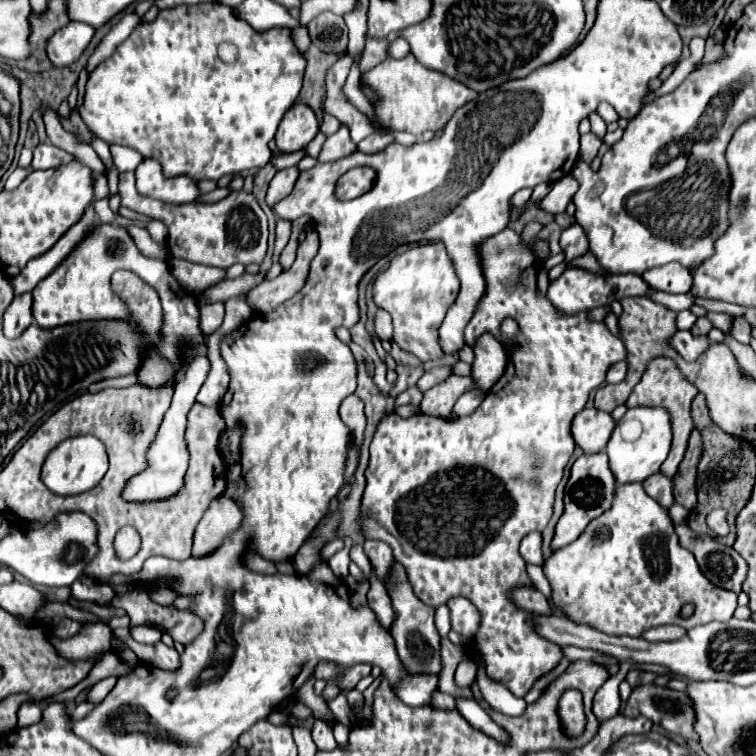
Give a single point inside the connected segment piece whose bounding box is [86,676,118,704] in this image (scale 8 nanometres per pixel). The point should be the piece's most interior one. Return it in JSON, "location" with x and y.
{"location":[98,691]}

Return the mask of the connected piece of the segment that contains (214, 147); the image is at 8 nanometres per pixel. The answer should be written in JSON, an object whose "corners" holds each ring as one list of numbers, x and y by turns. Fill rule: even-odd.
{"corners":[[204,2,204,4,194,4,194,6,176,6,176,8,168,8,168,10,160,10,160,14,156,16,156,20,152,22,140,22,132,34,116,46,114,54,110,58,106,58,102,64,98,64,86,82,86,92,84,92,84,102,80,106,80,118,84,120,84,124,88,126,88,130,98,136,100,140,108,142,108,144,122,144,122,146,132,146,136,148,144,158,154,158,162,164,164,176,180,176,186,174,194,180,218,180,224,174,230,172,240,172,240,170,248,170,248,168,260,168,266,166,272,158,272,152,268,148,268,142,274,138,276,128,284,116,284,112,296,102,300,90,302,90,302,78,304,78,304,70,306,70,306,58,304,54,296,48,294,40,292,40,292,30,290,28,272,28,266,32,256,32,248,22,244,22,242,18,236,16,234,8,220,4,220,2],[222,42,232,42,234,46,238,46,238,58,234,62,222,62,218,56,218,46]]}

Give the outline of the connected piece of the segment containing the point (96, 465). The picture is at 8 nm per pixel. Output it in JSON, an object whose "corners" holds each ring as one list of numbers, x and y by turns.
{"corners":[[88,434,88,436,68,438,68,440,60,442,48,454,48,458,42,466,42,480,56,494,68,496,68,494,80,494,80,492,94,488,104,478,106,470,108,470,108,456,106,456,104,444]]}

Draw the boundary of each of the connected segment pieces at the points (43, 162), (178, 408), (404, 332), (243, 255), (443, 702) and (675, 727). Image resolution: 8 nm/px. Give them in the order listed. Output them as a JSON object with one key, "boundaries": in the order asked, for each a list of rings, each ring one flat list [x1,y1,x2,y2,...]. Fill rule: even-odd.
{"boundaries":[[[38,144,34,148,34,160,32,160,32,168,34,170,42,170,42,168,58,168,60,164,68,164,70,160,74,160,74,156,66,154,64,150,52,146,52,144]],[[198,356,180,376,182,378,176,383,174,396,172,397,170,408,162,420,162,426,158,430,158,438,156,442,150,446,148,450,148,470,134,476,126,490,124,490,124,498,126,500,158,500,158,498,168,498,172,494,176,494,182,488,184,482,184,474,188,468,188,452,186,452,186,442,184,442,184,428,186,428,186,418,190,411,190,406,196,402,196,394,200,390,200,386,204,384,206,376,210,370,210,360,206,356],[170,474,176,474,176,478,170,484]],[[430,242,410,248,392,258,390,268,380,272,374,280,374,302,390,312,394,324,394,340,400,348,412,352,422,362,442,356,438,344,438,328,446,316,448,306,458,294,458,274,442,242]],[[122,172,118,182,122,204,138,214,150,216,152,220,160,220,168,228,166,248,172,258,216,266,216,268,230,268,236,262,244,266,256,262,260,264,266,254,268,242,268,224,266,214,262,212,260,204,256,202,254,194,244,190,232,192,228,198,220,202,188,202,188,204,166,204,148,196,140,196,134,184,134,172]],[[434,690,434,694,432,694,432,706,444,708,444,710,452,710,452,708,456,708,456,702,454,702,454,698,450,694,446,694,442,690]],[[636,686,622,712,628,718,646,716,666,732,684,740,698,740,694,732,694,702,688,694,666,686]]]}

